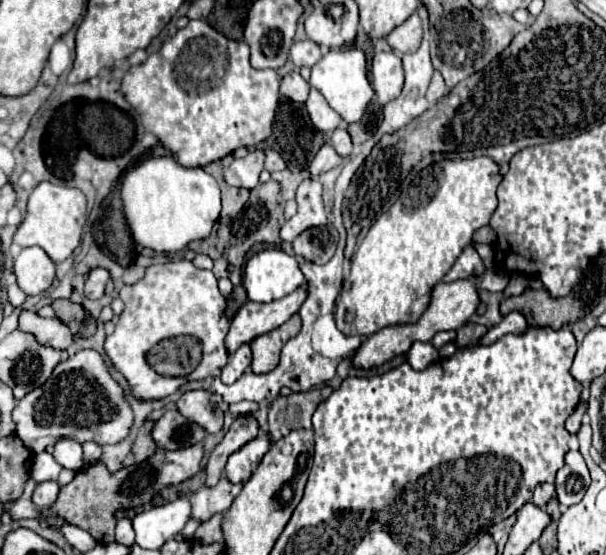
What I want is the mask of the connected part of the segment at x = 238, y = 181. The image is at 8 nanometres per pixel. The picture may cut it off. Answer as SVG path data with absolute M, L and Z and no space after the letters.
M250 150L244 158L238 158L228 166L228 170L224 172L224 180L230 186L252 190L258 184L258 176L262 168L264 168L264 152Z

